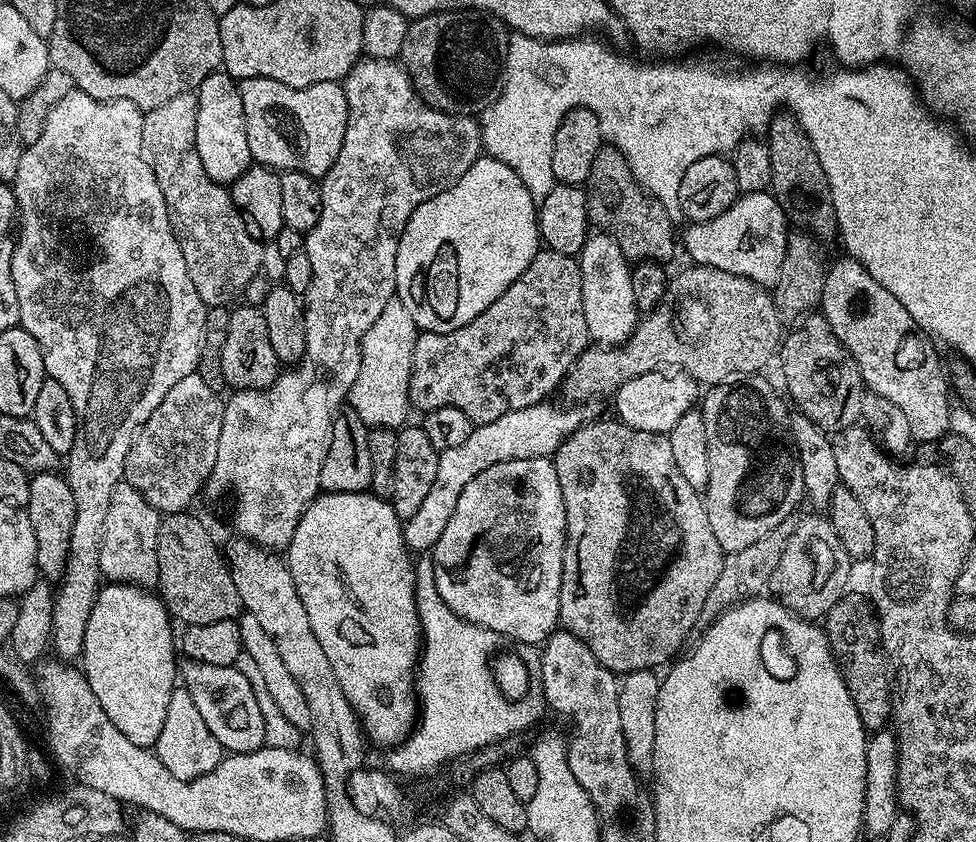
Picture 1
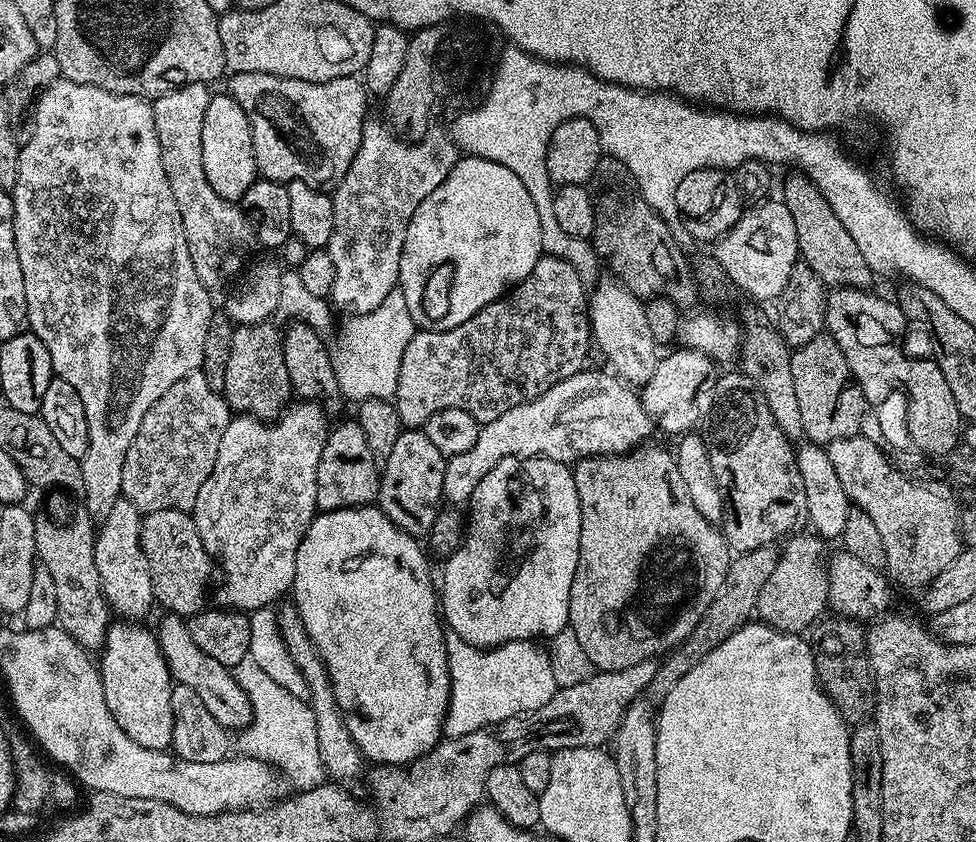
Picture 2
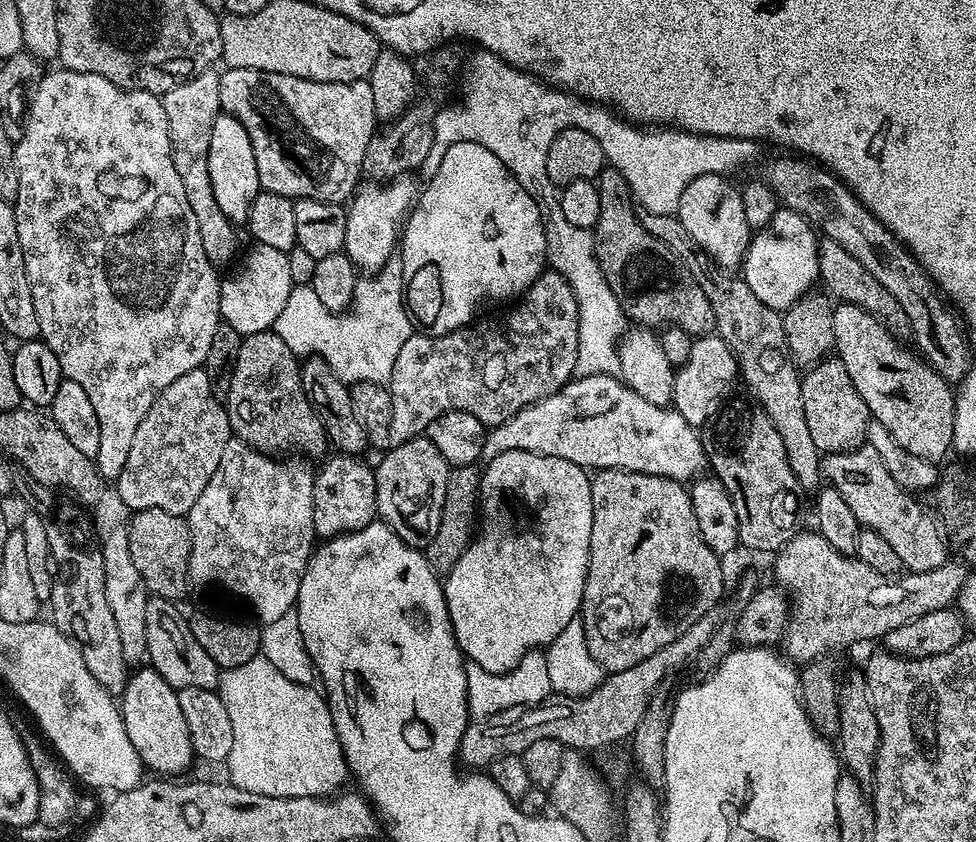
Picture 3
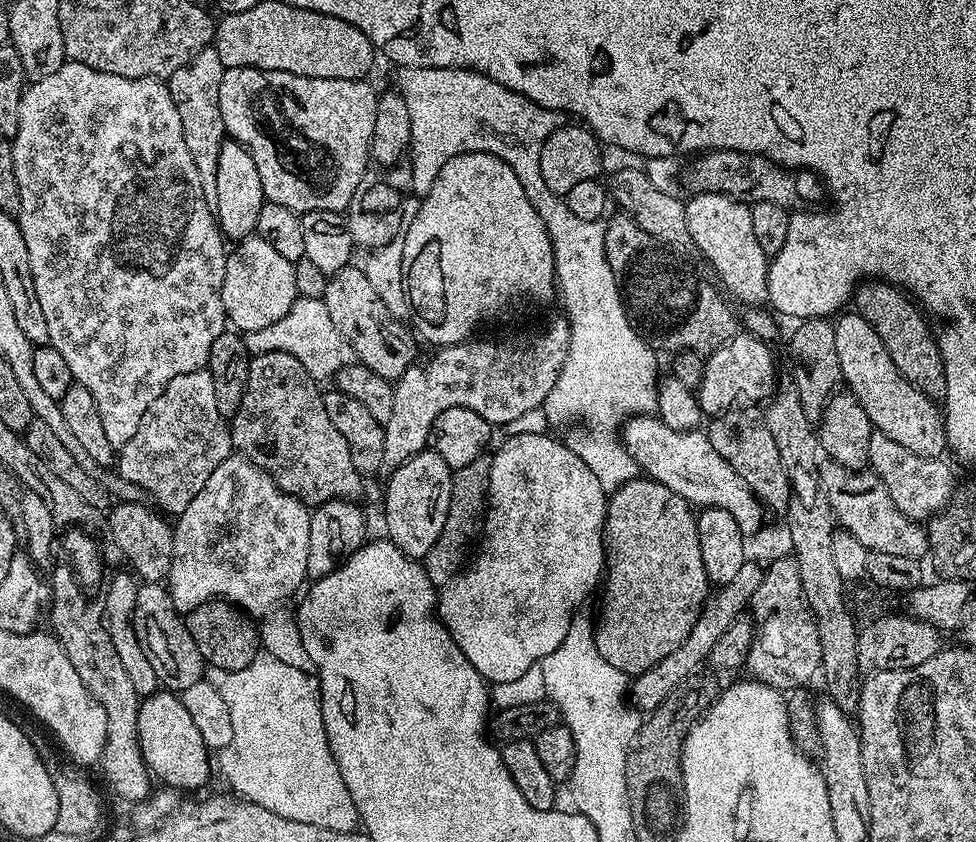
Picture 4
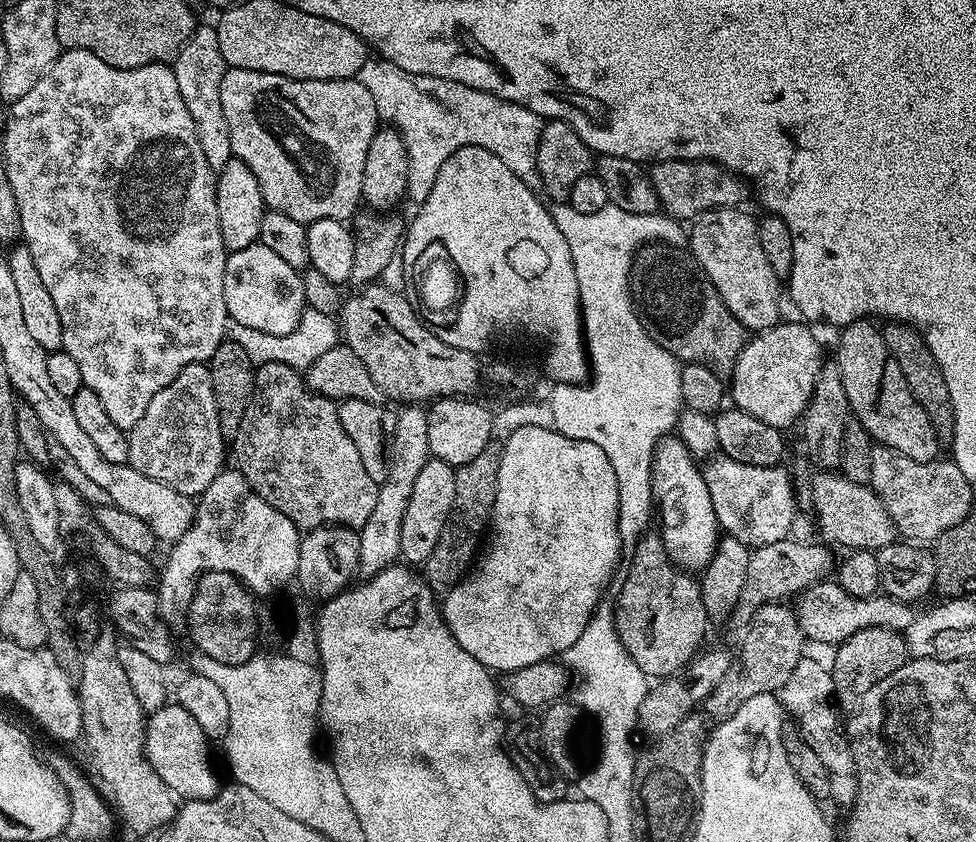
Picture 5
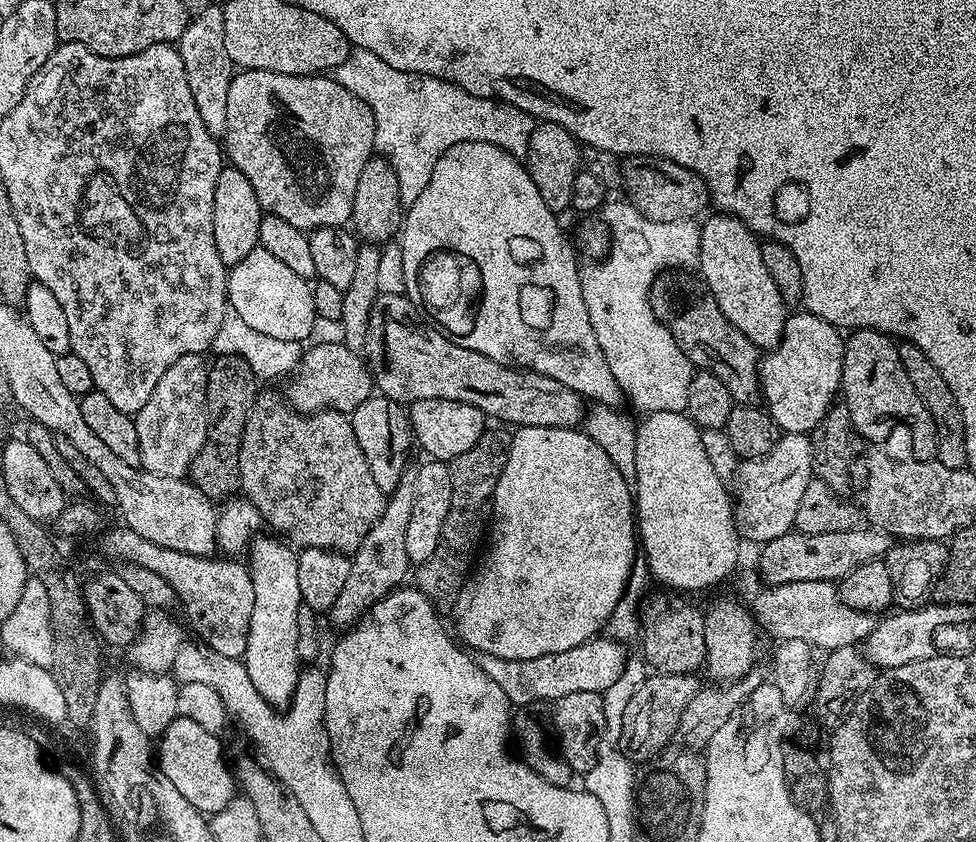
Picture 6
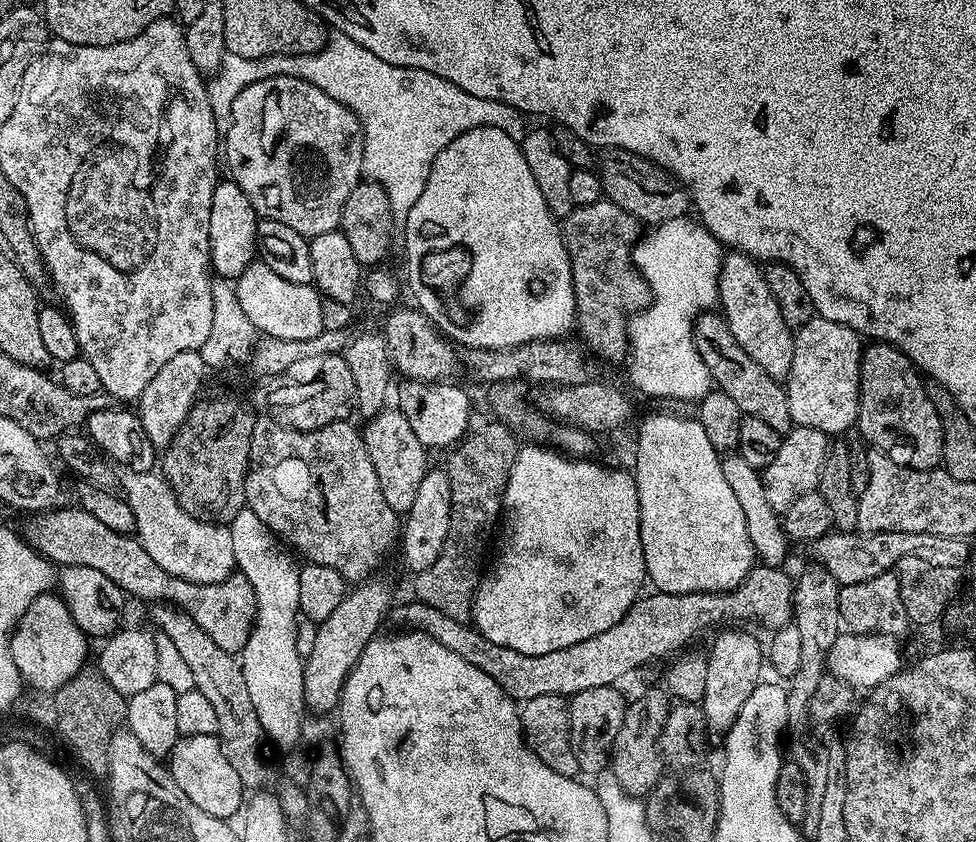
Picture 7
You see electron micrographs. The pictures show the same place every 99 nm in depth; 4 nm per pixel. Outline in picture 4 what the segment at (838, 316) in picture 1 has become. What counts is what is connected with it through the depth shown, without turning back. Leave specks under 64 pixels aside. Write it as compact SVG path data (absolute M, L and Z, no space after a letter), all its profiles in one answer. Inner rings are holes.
M849 311L849 316L841 315L835 321L834 343L838 345L838 362L840 374L847 391L852 392L866 410L873 429L886 438L894 438L898 446L906 446L919 456L943 457L946 452L944 435L944 414L941 405L931 400L922 390L918 390L902 374L898 374L898 366L890 362L890 354L886 354L886 346L882 346L882 338L859 316L856 311Z

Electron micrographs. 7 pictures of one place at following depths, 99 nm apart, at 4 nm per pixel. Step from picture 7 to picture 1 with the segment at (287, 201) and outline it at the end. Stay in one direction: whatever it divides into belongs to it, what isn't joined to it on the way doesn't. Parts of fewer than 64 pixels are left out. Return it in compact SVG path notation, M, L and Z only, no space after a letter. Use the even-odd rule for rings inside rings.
M246 78L239 81L242 94L242 110L246 114L246 138L250 142L250 154L257 165L282 172L301 172L307 176L323 178L334 166L338 150L342 150L342 138L346 138L348 103L343 83L331 80L318 82L309 88L286 86L270 78Z

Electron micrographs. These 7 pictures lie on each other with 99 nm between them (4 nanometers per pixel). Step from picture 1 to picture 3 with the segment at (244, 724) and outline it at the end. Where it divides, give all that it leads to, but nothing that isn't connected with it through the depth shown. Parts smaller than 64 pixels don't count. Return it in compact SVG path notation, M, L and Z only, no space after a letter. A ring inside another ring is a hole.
M149 595L146 602L146 646L148 647L147 663L171 688L177 690L198 686L199 688L215 689L220 682L221 669L202 650L202 645L194 638L194 634L188 625L189 617L179 612L173 601L161 596Z

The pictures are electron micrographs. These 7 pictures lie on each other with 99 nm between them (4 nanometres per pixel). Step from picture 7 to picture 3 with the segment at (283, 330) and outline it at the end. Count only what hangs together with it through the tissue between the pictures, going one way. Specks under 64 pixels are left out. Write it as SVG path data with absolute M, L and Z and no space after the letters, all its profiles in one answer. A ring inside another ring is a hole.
M253 243L252 249L239 261L240 269L233 276L225 275L220 281L220 318L234 330L238 330L241 337L259 332L269 331L275 325L278 314L282 314L282 306L286 306L286 298L290 298L293 282L290 276L288 253L274 250L271 246Z

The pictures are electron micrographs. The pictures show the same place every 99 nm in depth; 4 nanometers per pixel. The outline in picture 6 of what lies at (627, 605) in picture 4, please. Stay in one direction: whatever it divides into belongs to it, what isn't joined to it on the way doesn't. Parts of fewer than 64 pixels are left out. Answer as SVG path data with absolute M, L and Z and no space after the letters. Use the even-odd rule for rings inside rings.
M680 594L656 596L643 605L639 613L639 643L644 643L643 659L649 669L666 674L696 674L705 667L706 634L704 613Z

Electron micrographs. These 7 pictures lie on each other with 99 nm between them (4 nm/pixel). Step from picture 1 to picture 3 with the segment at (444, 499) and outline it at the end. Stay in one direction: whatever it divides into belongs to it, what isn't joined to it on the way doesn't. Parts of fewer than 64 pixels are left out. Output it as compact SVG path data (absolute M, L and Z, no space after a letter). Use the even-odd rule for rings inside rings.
M584 374L579 378L573 378L569 380L564 387L559 388L554 394L550 394L546 398L542 398L538 402L534 402L522 410L518 410L518 414L514 414L506 422L495 425L495 427L485 435L483 459L485 461L492 460L499 452L505 452L506 450L530 450L531 452L546 454L547 456L553 456L554 458L566 458L566 462L574 462L586 470L617 468L623 472L654 474L655 476L670 478L671 480L678 480L681 482L691 482L695 480L706 468L704 442L701 433L697 431L693 425L688 424L686 420L682 418L682 414L678 414L671 407L663 408L662 406L654 406L654 402L646 402L646 398L642 398L635 390L633 390L633 388L628 387L623 379L617 378L612 374Z

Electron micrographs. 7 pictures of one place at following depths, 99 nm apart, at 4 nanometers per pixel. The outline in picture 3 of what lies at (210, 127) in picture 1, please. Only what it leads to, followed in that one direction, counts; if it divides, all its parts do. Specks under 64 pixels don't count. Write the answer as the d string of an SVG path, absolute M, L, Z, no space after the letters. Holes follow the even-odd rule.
M227 114L214 118L214 126L210 129L210 186L214 190L214 202L218 202L228 221L237 226L247 225L250 206L254 206L254 198L258 198L262 191L258 178L258 162L254 162L254 146L250 146L250 134L246 134L246 126L242 126L238 118Z

